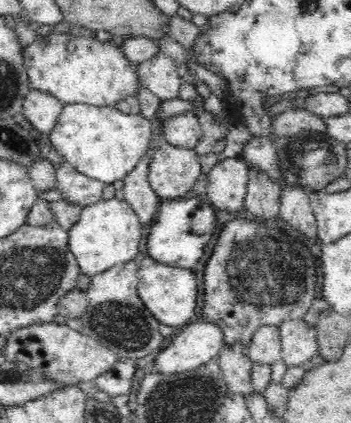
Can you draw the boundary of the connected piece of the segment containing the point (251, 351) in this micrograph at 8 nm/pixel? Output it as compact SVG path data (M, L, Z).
M261 326L250 346L243 350L253 363L274 364L281 358L282 335L279 326Z

